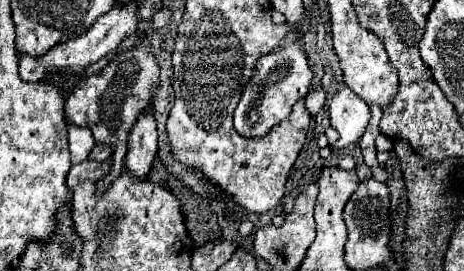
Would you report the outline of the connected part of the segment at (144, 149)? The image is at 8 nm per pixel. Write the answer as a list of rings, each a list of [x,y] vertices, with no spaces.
[[[150,110],[142,112],[138,116],[134,128],[130,130],[128,136],[128,154],[126,154],[126,170],[134,178],[146,178],[148,170],[156,158],[158,146],[156,146],[158,134],[156,134],[156,122]]]

